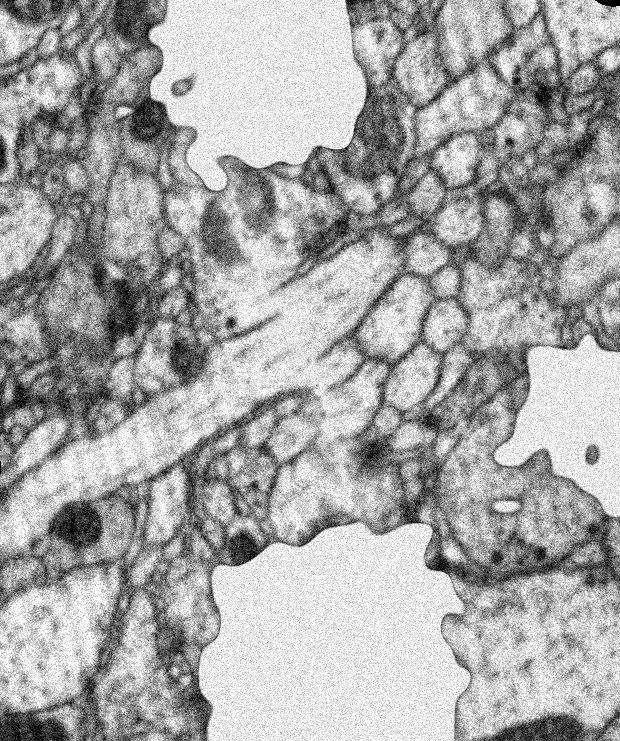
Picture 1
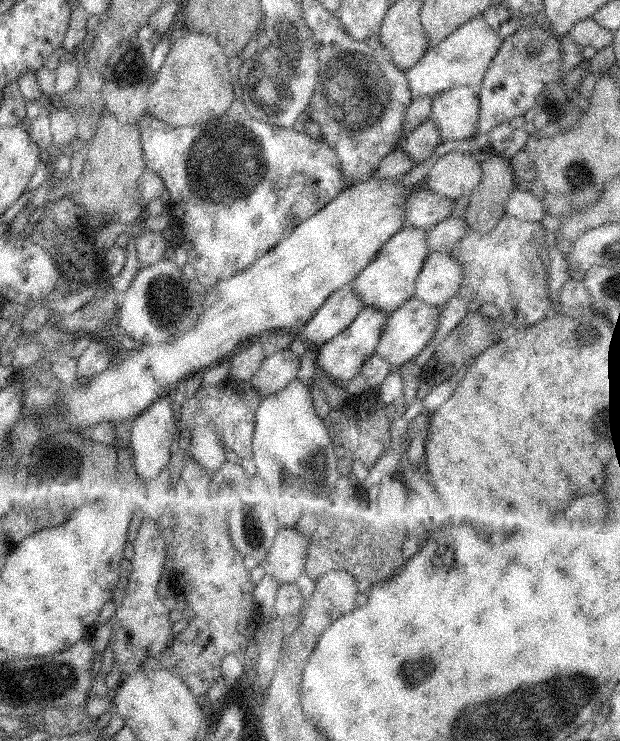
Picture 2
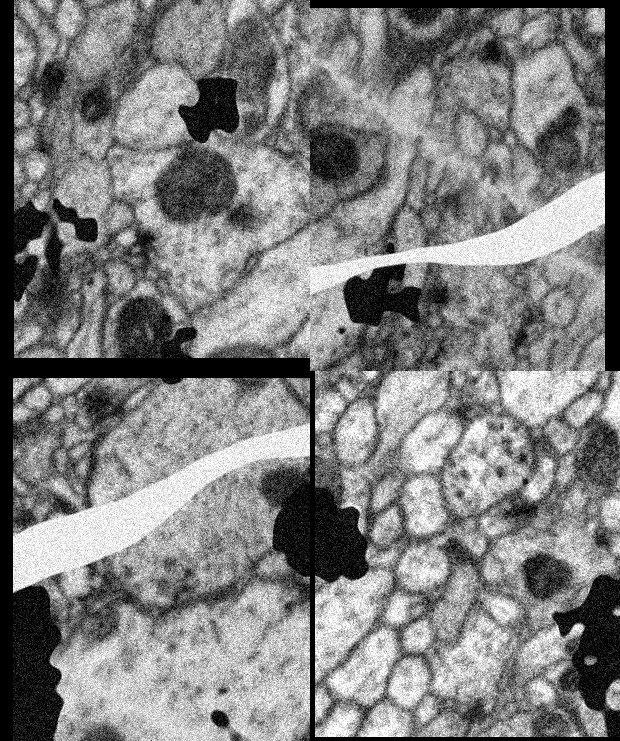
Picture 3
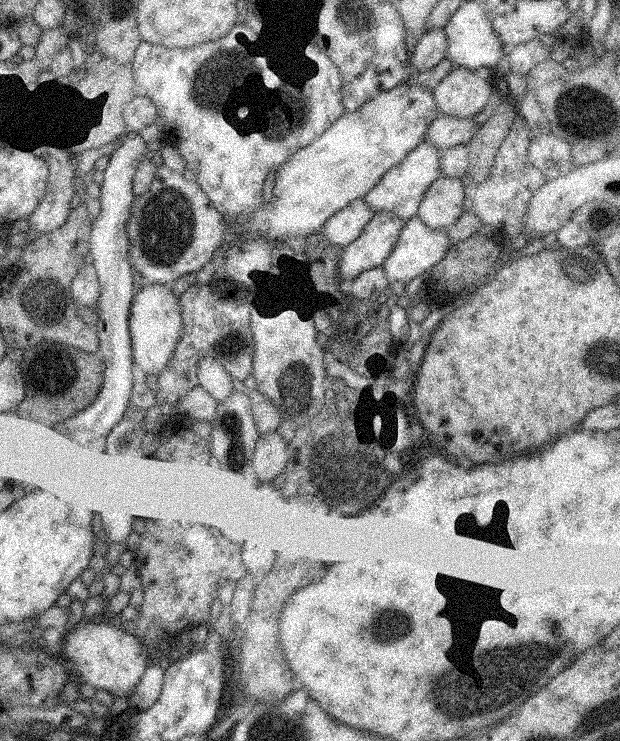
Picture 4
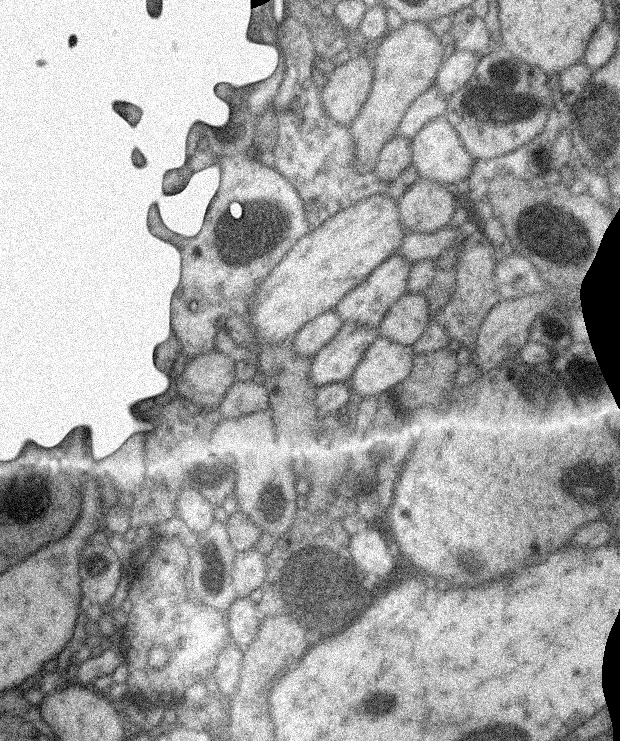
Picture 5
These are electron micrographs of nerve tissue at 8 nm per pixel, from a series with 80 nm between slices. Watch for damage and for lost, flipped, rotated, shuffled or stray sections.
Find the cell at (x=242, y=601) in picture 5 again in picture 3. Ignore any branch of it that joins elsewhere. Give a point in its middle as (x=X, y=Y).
(x=557, y=306)

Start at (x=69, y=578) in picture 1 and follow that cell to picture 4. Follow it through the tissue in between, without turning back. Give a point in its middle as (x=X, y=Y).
(x=19, y=564)

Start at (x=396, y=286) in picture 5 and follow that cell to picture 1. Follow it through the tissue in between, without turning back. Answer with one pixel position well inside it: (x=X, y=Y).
(x=395, y=323)

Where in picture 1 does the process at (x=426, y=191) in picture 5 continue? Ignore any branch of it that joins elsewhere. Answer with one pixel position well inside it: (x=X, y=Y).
(x=457, y=224)

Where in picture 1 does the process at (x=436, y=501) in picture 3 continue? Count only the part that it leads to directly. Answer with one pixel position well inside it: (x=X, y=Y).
(x=456, y=160)

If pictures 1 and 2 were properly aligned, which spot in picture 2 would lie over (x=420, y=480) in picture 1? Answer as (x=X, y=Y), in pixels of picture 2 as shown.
(x=409, y=437)

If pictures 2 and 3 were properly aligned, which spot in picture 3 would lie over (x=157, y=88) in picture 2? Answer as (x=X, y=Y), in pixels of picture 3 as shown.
(x=125, y=115)

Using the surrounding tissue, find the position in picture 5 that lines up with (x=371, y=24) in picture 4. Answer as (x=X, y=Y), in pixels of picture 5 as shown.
(x=330, y=144)

